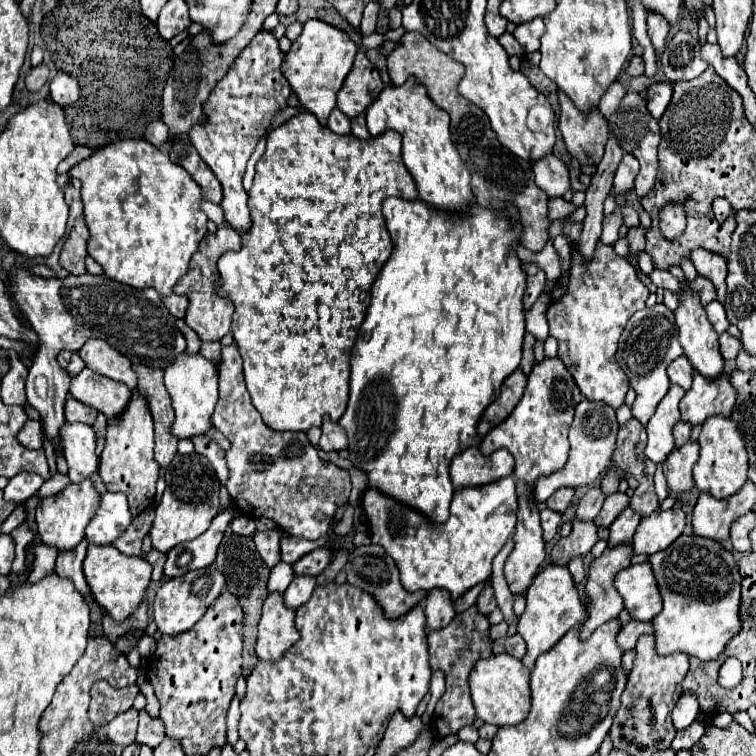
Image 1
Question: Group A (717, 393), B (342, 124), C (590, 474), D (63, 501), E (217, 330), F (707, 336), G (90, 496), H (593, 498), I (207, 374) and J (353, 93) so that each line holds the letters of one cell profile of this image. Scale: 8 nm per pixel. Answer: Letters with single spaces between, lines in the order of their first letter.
A
B
C
D G
E
F
H
I
J

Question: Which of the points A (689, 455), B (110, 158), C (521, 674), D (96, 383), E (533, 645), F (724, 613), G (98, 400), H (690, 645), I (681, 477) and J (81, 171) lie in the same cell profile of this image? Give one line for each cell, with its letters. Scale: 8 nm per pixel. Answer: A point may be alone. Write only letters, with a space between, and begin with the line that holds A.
A I
B J
C
D G
E
F H

